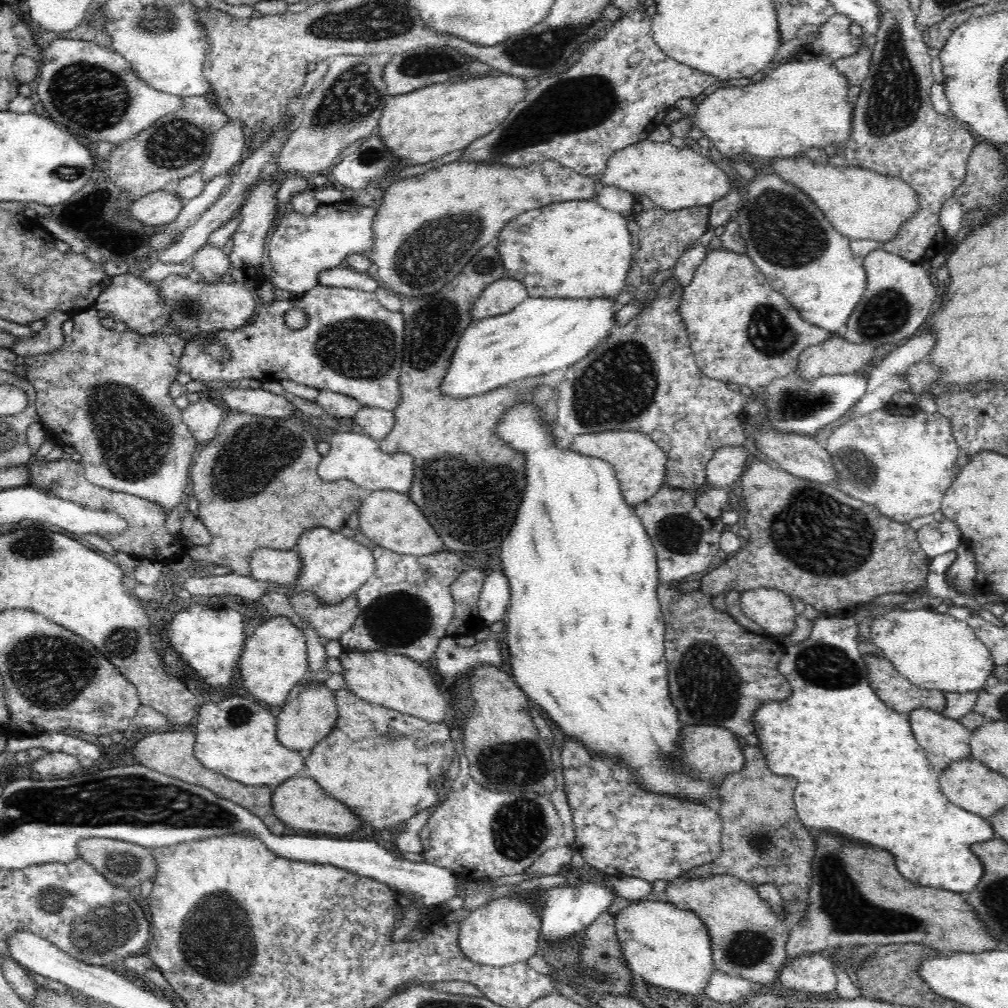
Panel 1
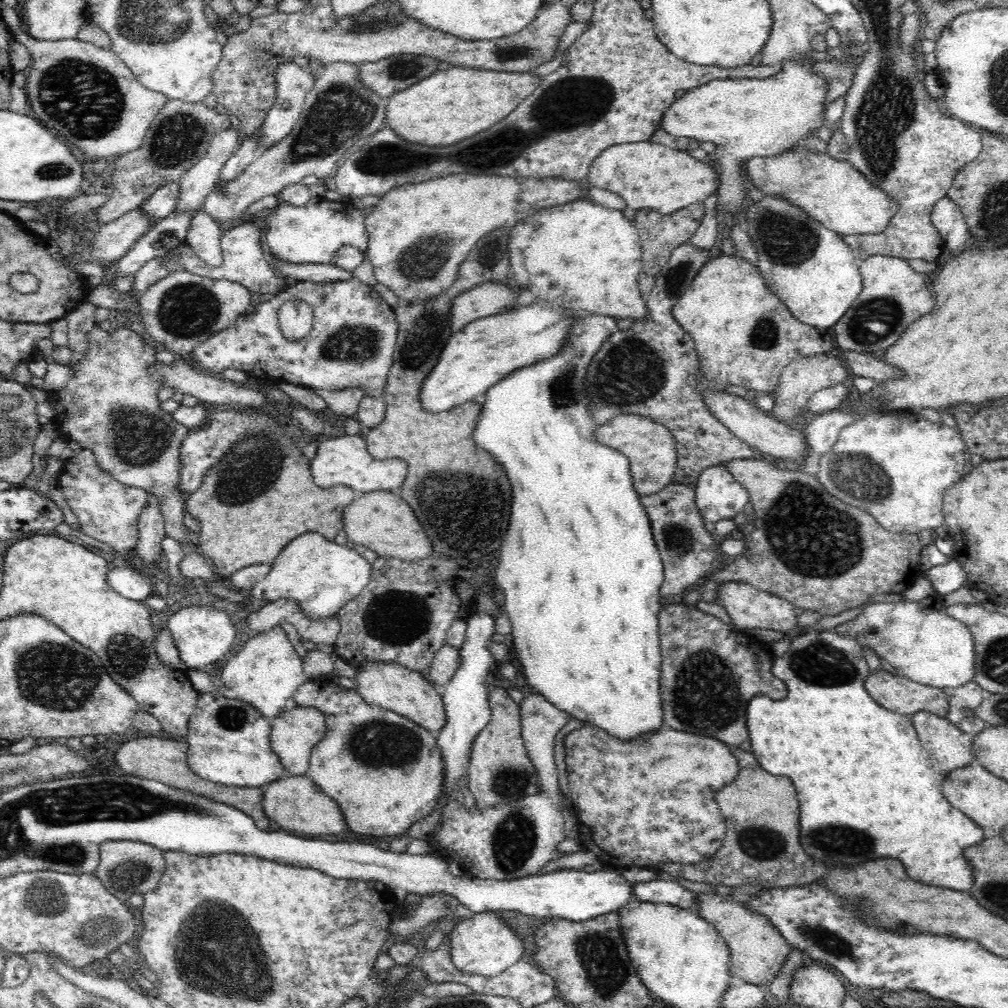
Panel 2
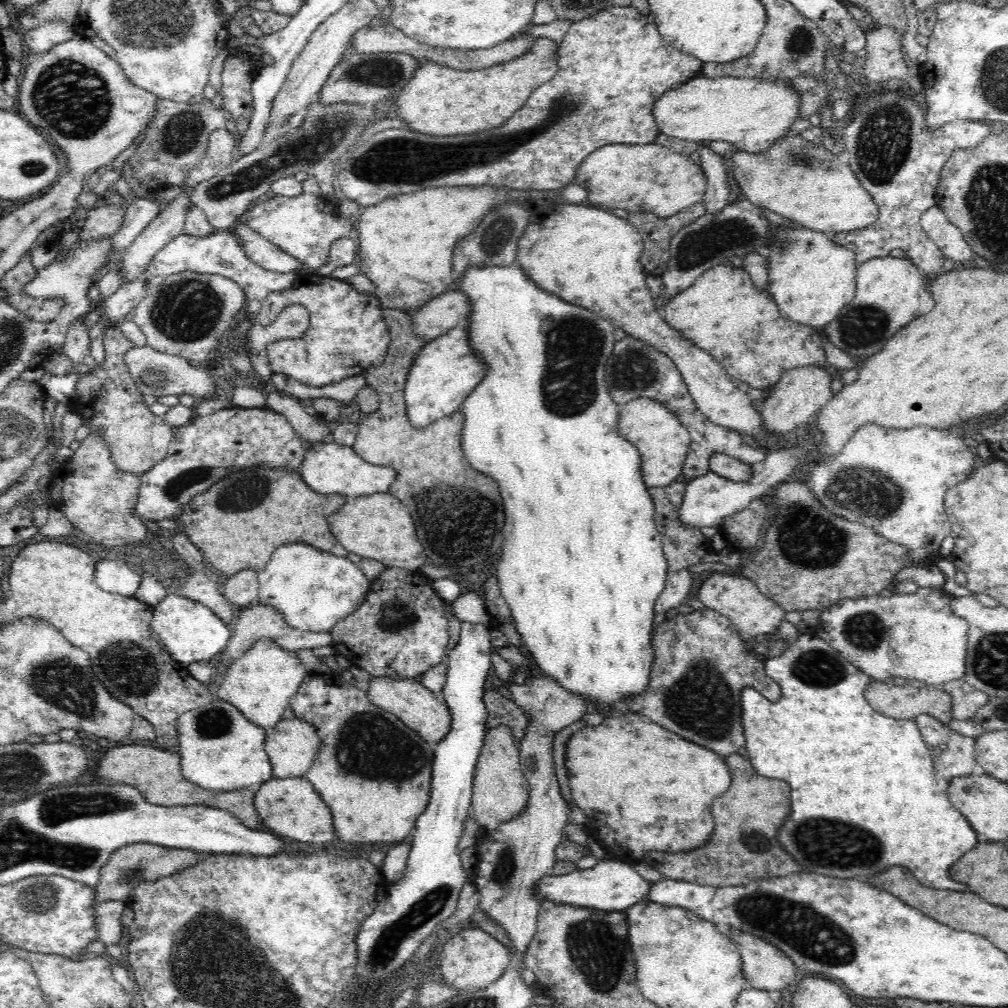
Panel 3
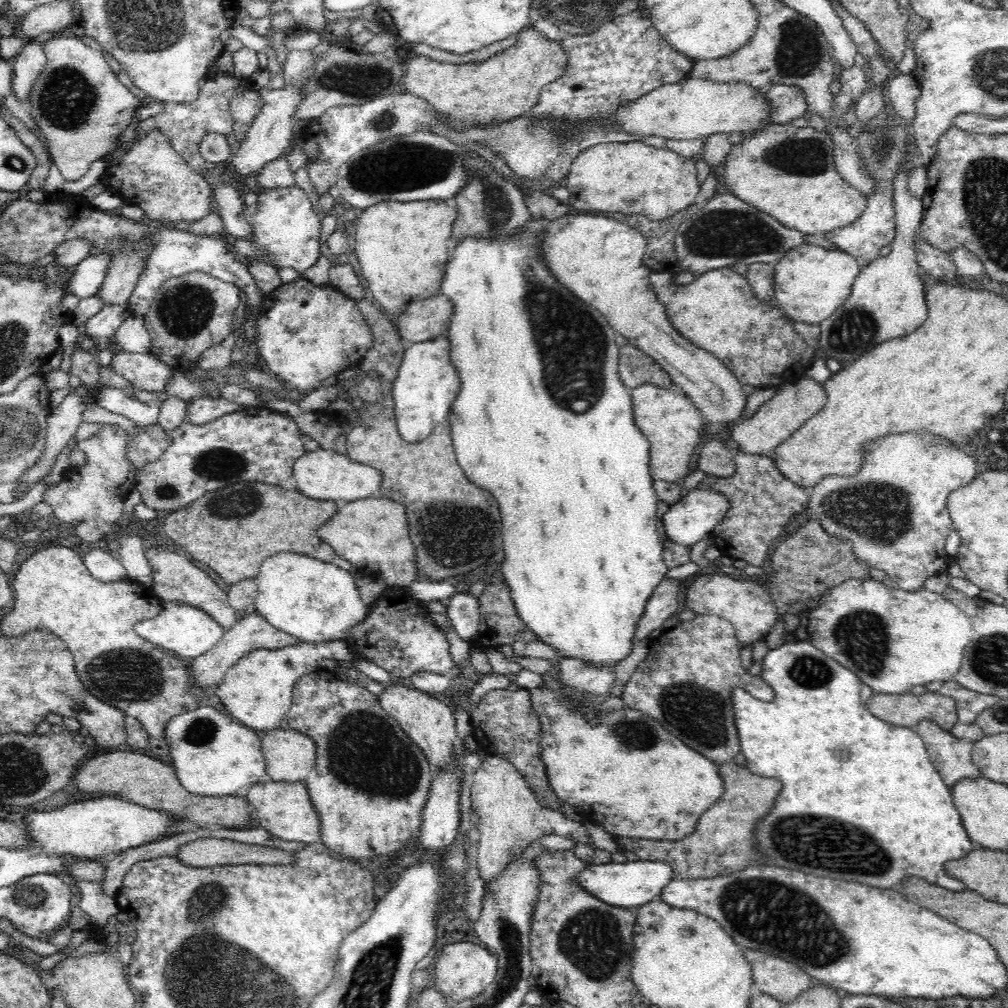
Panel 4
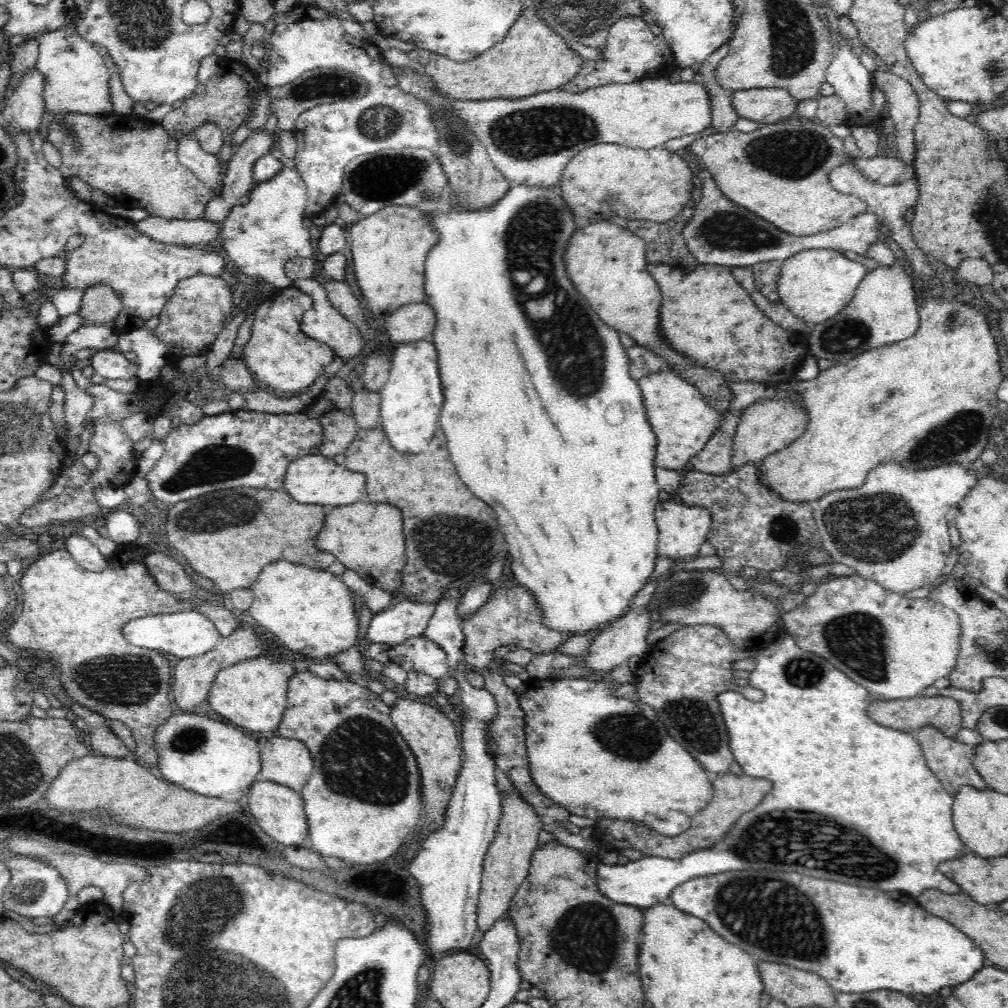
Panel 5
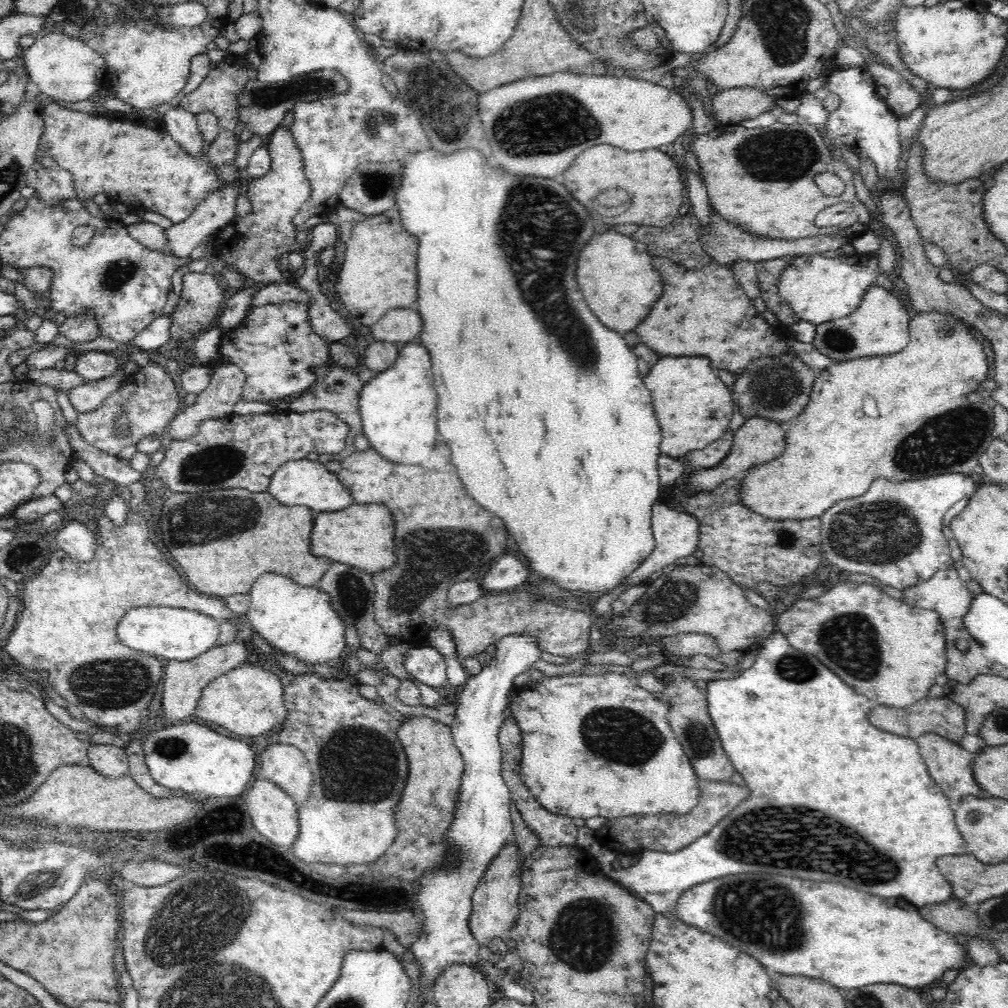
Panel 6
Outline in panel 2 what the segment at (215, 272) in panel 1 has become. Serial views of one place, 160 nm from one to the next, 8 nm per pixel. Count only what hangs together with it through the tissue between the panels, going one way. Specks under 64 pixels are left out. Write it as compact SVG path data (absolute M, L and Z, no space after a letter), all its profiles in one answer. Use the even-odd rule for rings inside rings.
M204 211L198 212L194 214L185 238L185 242L196 251L198 258L215 268L223 263L220 240L223 230L220 230L219 225Z

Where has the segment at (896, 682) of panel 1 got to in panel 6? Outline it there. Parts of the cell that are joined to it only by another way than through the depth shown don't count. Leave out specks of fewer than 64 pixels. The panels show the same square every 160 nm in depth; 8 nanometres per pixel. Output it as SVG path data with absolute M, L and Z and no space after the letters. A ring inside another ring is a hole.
M924 698L914 704L902 708L876 705L871 707L868 720L872 726L886 730L890 734L897 734L917 740L922 734L928 732L939 734L952 742L959 743L966 734L965 710L957 702L948 698Z

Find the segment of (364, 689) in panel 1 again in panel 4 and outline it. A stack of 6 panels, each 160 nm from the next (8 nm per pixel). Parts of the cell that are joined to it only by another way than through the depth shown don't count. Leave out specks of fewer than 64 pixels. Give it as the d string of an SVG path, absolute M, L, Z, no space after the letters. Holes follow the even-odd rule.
M403 682L393 683L385 688L379 696L379 701L384 710L399 722L410 740L423 750L423 753L428 757L430 768L434 772L444 770L452 762L458 728L454 708L444 696L422 693L413 689L407 682Z

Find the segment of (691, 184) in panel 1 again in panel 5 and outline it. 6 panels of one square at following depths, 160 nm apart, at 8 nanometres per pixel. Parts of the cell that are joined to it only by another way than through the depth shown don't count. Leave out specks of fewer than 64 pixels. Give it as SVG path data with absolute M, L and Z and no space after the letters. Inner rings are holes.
M598 144L572 158L563 170L558 189L580 218L602 222L608 216L622 216L628 220L666 222L690 205L692 178L694 173L688 163L664 147L630 150L626 146ZM606 198L610 198L612 204L608 204ZM598 212L602 218L598 218Z

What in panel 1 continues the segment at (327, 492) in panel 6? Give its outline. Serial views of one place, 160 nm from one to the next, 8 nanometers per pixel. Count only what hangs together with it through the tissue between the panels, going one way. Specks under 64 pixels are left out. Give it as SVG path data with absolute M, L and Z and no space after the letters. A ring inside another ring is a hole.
M354 429L333 434L328 454L319 462L318 474L324 482L346 478L360 488L367 488L371 491L390 489L399 493L407 493L414 480L414 459L406 453L386 454L379 449L378 440Z

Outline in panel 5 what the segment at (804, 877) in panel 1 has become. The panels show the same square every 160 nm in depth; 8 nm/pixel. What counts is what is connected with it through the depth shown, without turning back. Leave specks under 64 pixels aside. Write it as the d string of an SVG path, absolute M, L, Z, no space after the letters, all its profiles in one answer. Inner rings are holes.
M720 774L712 777L713 797L710 802L696 816L692 817L691 825L686 832L678 836L665 836L659 834L656 830L638 824L638 822L624 822L624 820L607 819L608 834L612 836L610 842L614 842L614 847L620 848L636 848L640 850L645 857L657 856L669 859L681 859L685 854L692 851L708 850L714 848L715 844L728 837L733 830L730 828L736 820L740 820L739 816L748 810L752 810L766 792L770 792L770 782L766 780L758 780L758 778L750 778L750 776L734 776L734 774Z

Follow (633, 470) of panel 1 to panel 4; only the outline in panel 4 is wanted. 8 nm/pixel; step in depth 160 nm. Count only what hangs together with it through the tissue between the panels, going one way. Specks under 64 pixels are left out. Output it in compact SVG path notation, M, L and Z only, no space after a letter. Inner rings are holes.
M644 383L632 391L632 409L634 409L634 423L650 443L650 474L652 479L668 482L682 483L684 477L689 475L688 464L692 460L696 446L701 442L700 432L706 423L702 418L700 409L690 401L684 392L666 387L658 387L654 383Z

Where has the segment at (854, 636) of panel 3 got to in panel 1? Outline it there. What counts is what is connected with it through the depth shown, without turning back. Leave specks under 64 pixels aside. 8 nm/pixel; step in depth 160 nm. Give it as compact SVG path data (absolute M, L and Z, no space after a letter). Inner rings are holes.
M925 606L911 611L896 609L884 613L872 621L870 638L874 646L878 646L878 650L881 650L904 678L922 689L962 694L980 691L991 683L988 680L994 668L991 652L966 622L952 617L945 608L934 609Z

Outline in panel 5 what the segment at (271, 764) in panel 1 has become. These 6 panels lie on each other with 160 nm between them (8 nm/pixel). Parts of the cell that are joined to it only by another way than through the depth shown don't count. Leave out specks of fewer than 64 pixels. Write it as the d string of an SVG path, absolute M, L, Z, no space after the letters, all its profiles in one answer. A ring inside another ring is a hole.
M194 712L172 715L163 722L154 735L154 748L158 753L155 769L161 778L182 788L207 797L236 796L239 790L249 788L261 771L261 747L250 735L226 724Z

